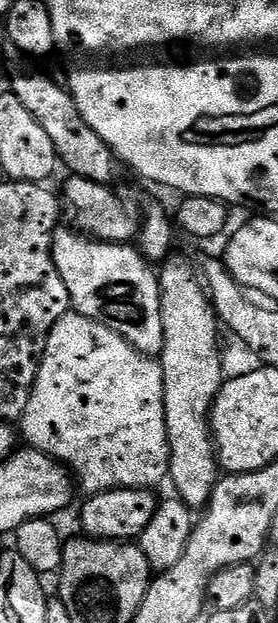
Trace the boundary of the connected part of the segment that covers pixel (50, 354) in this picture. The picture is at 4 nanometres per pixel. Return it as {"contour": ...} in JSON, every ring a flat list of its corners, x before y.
{"contour":[[75,310,69,311,68,315,60,319,50,330,44,357,40,360,40,369,36,375,36,381,30,394,30,402,26,402,26,410,18,421,19,427,32,428,31,447,37,452,44,452,51,456,53,460,64,465,69,473,85,488,85,493,95,494,98,492,108,492,111,488,147,488,155,489,155,484,160,484,169,479,168,467,172,451,168,445,168,435,166,434,166,410,164,409,164,375,159,359,151,356,143,356,130,342,126,342,114,330,102,326,85,316,79,316]]}

